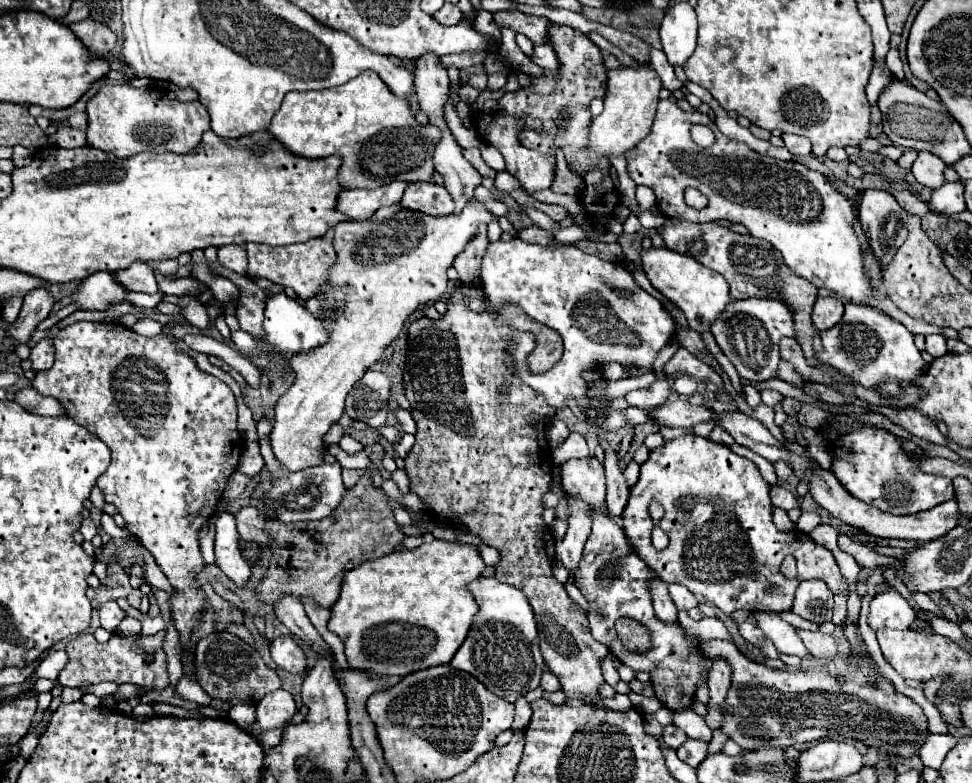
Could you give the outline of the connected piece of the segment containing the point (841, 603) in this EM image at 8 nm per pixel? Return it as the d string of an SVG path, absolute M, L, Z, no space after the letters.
M839 592L835 594L835 610L833 610L833 624L837 626L843 626L845 622L845 614L847 614L847 592Z

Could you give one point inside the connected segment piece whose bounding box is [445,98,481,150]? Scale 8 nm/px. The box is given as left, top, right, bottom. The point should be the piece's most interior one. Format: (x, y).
(465, 139)

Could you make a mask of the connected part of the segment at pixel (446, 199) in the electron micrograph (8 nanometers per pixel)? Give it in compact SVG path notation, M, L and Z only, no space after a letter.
M411 182L399 204L431 216L445 216L453 212L451 194L445 190L445 186L433 182Z

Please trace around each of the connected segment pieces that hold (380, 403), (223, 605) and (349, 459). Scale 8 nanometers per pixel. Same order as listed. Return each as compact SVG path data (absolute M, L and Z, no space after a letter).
M367 370L347 394L345 412L353 420L361 420L371 428L383 428L389 416L391 376L379 370Z
M205 584L203 590L207 592L207 596L209 596L209 600L211 600L213 608L215 608L215 612L217 612L217 630L225 630L225 626L231 624L231 622L237 622L237 624L243 622L243 612L237 610L231 602L223 600L223 598L213 590L213 584Z
M331 444L331 446L327 448L327 452L333 454L343 468L367 468L367 464L369 464L369 458L367 458L365 452L347 454L347 452L343 452L337 444Z

